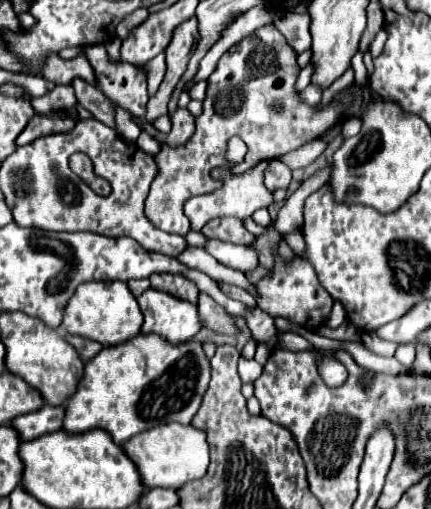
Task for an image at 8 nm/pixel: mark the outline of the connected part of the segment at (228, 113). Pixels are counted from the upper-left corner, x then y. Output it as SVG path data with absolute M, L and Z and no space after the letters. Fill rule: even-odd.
M274 25L260 27L254 35L232 45L220 57L218 67L206 81L204 111L196 119L196 133L178 149L162 143L162 151L156 155L160 173L150 187L144 209L154 227L166 233L186 235L190 231L190 221L184 215L184 203L190 197L206 195L222 187L222 181L210 175L212 169L224 167L232 175L242 175L260 161L274 159L302 147L342 121L342 107L336 101L332 101L324 111L316 111L314 107L298 101L298 93L294 89L298 73L300 67L296 63L296 53L286 45ZM234 135L248 147L244 161L238 165L230 165L226 161L228 139Z

